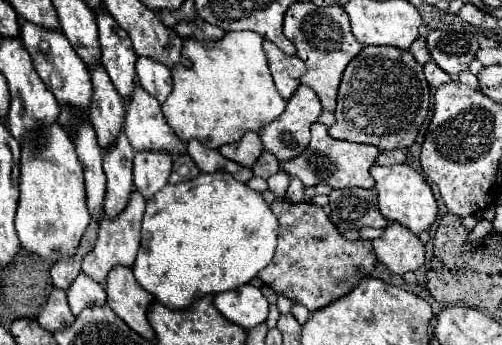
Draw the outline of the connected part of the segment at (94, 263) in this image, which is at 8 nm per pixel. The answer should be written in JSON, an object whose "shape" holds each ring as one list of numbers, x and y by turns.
{"shape":[[138,191,132,193,130,197,130,203,128,207,124,209,124,213,118,217,118,219,104,219,100,223,100,229,98,229,98,239,96,239,96,245,94,249,84,257,82,261,82,273,92,277,94,281,98,283,104,283,106,281,106,275,112,267,116,265,124,265,124,267,132,267,134,261,136,261,136,253,138,253,138,247,140,247,140,223,142,223,142,215,144,215,144,207,146,207,146,201,144,197,140,197]]}

